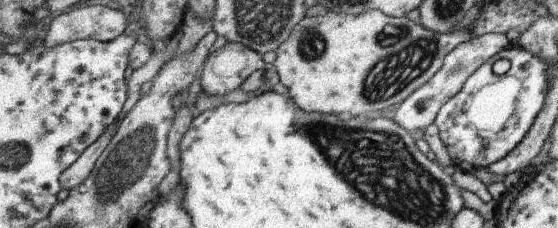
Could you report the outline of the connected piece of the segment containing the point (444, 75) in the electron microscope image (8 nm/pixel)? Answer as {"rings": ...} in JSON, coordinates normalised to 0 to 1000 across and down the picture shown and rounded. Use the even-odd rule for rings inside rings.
{"rings":[[[867,145],[823,189],[799,241],[790,303],[776,329],[771,355],[749,382],[740,412],[722,434],[720,452],[711,469],[713,482],[703,518],[704,531],[715,539],[726,575],[737,575],[738,583],[753,579],[767,548],[776,544],[790,461],[801,452],[830,382],[833,346],[855,294],[862,294],[873,259],[880,259],[884,241],[891,241],[894,224],[901,224],[910,197],[912,189],[903,145]]]}

